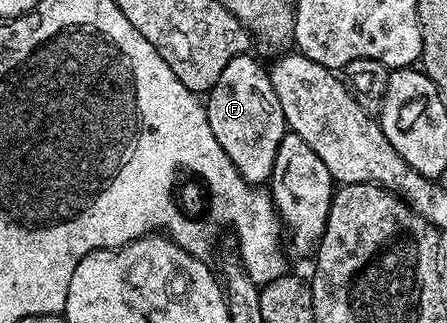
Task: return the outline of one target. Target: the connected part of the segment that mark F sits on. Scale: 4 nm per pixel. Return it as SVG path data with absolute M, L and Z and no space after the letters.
M247 52L228 60L224 72L220 72L220 80L216 80L214 87L204 98L208 124L212 128L212 136L224 148L228 159L239 170L244 181L253 184L269 183L272 164L276 160L276 148L280 148L280 140L288 132L284 108L280 108L280 100L276 96L276 88L272 88L270 71L257 62L259 59L253 53Z

